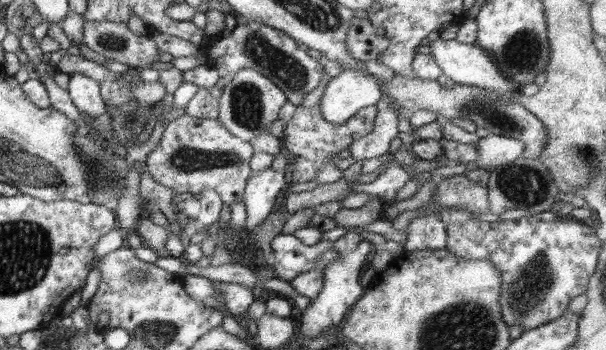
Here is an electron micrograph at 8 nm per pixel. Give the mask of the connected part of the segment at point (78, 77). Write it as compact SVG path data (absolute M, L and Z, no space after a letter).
M68 70L70 75L67 92L77 109L91 117L105 117L107 104L100 93L100 84L77 70Z

